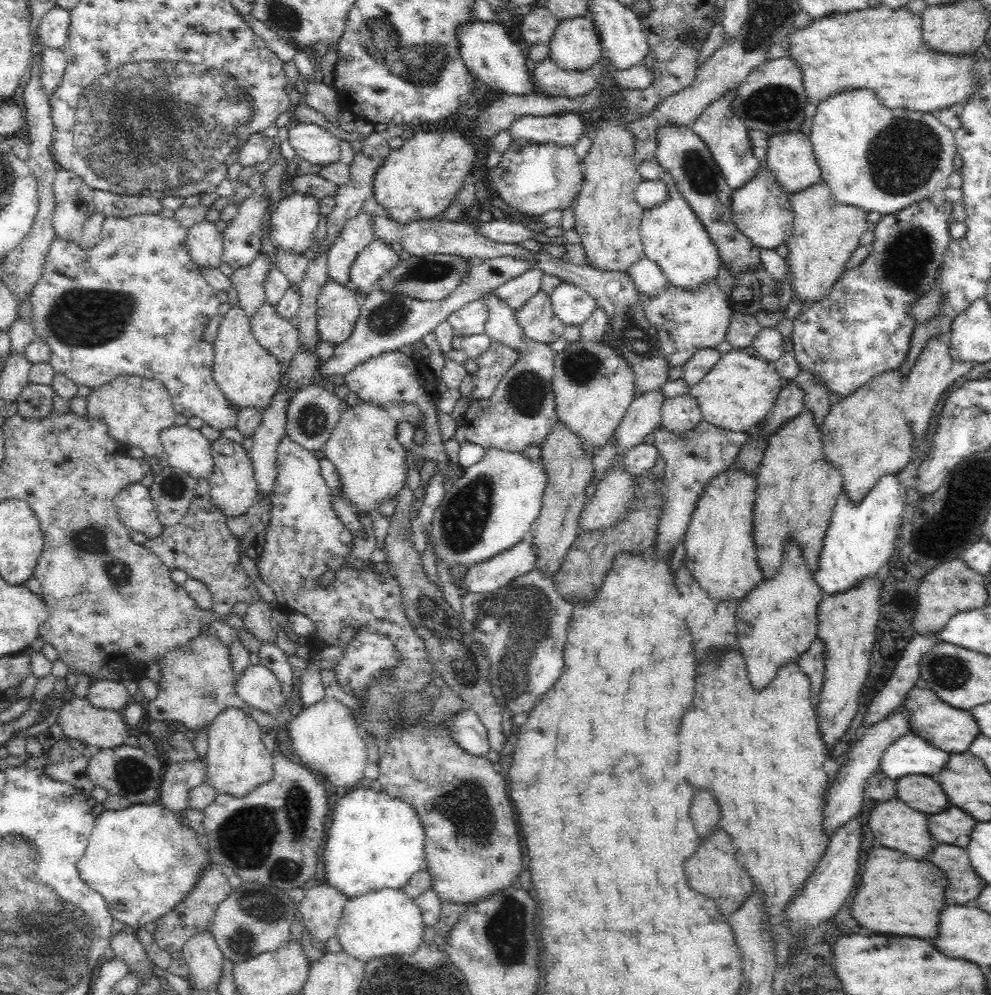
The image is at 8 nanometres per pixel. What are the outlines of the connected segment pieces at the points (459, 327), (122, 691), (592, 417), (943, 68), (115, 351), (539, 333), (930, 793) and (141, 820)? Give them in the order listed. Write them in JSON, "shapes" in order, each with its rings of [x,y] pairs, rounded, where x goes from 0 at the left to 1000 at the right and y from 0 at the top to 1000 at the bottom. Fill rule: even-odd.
{"shapes":[[[[488,301],[479,306],[469,306],[464,312],[453,316],[450,324],[456,331],[456,337],[466,339],[489,336],[489,326],[492,324],[492,307]]],[[[99,683],[90,689],[88,705],[97,712],[123,715],[132,710],[132,701],[123,686],[113,683]]],[[[586,340],[583,345],[573,346],[571,352],[561,355],[559,359],[558,396],[562,422],[575,434],[584,438],[587,442],[588,454],[597,454],[598,460],[601,454],[614,446],[614,442],[618,440],[628,420],[632,418],[634,409],[642,400],[640,375],[626,357],[616,352],[616,348],[601,348],[601,346],[589,343],[589,340]]],[[[888,5],[884,8],[819,19],[812,26],[801,26],[789,41],[794,46],[791,57],[796,58],[807,69],[814,103],[823,108],[834,98],[844,96],[854,89],[874,88],[882,92],[884,101],[894,109],[912,109],[937,114],[967,104],[975,104],[980,92],[984,91],[984,73],[980,72],[984,64],[983,57],[940,52],[931,44],[929,17],[912,8],[898,9]]],[[[161,214],[146,216],[135,216],[129,219],[121,219],[110,217],[106,219],[104,235],[99,245],[93,250],[83,250],[76,242],[59,241],[54,239],[48,251],[48,257],[44,265],[44,273],[40,277],[40,281],[36,283],[32,291],[30,302],[30,326],[34,339],[40,340],[48,347],[50,351],[50,360],[48,367],[52,369],[55,377],[69,380],[69,383],[77,388],[87,388],[91,392],[95,390],[105,390],[111,387],[118,379],[133,378],[143,379],[145,382],[161,383],[168,389],[178,417],[184,417],[188,421],[201,420],[208,428],[214,428],[218,432],[228,432],[235,430],[238,421],[240,421],[240,411],[231,406],[226,401],[226,396],[222,394],[220,386],[215,380],[215,369],[217,366],[216,346],[208,344],[206,337],[208,328],[219,316],[222,307],[222,301],[218,296],[219,292],[214,289],[202,273],[202,269],[191,258],[188,242],[189,230],[182,227],[175,218],[169,219],[162,217]]],[[[547,291],[520,315],[532,339],[540,344],[554,347],[569,337],[570,328],[558,313],[555,298]]],[[[932,779],[910,780],[904,783],[906,802],[925,816],[942,819],[954,816],[961,808],[955,800],[955,795],[949,790],[943,780]]],[[[159,805],[134,808],[119,815],[104,815],[96,822],[95,833],[86,858],[78,867],[78,875],[81,883],[105,903],[114,925],[139,934],[149,927],[161,925],[161,921],[174,917],[174,913],[194,897],[208,874],[218,868],[209,852],[206,841],[196,835],[189,820],[179,820]]]]}

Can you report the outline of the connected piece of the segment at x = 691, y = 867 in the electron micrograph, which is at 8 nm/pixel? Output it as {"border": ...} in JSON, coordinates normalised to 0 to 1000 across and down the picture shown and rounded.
{"border":[[[727,832],[720,834],[720,840],[707,844],[707,850],[700,860],[692,864],[690,878],[694,880],[694,890],[710,902],[721,906],[723,913],[732,921],[743,917],[755,903],[761,898],[759,882],[746,868],[745,858],[739,851],[735,838],[731,838]]]}

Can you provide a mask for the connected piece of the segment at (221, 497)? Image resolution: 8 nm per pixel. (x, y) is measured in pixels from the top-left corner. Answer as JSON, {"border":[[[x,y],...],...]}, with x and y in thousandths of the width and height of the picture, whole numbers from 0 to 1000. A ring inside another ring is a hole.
{"border":[[[226,439],[213,444],[213,451],[217,470],[210,480],[212,509],[221,513],[228,522],[246,519],[255,508],[260,495],[260,484],[255,478],[252,458],[244,451],[243,446]]]}

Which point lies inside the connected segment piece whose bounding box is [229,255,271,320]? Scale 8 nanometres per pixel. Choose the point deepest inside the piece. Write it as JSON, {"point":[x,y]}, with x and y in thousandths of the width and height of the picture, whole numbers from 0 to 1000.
{"point":[251,282]}

